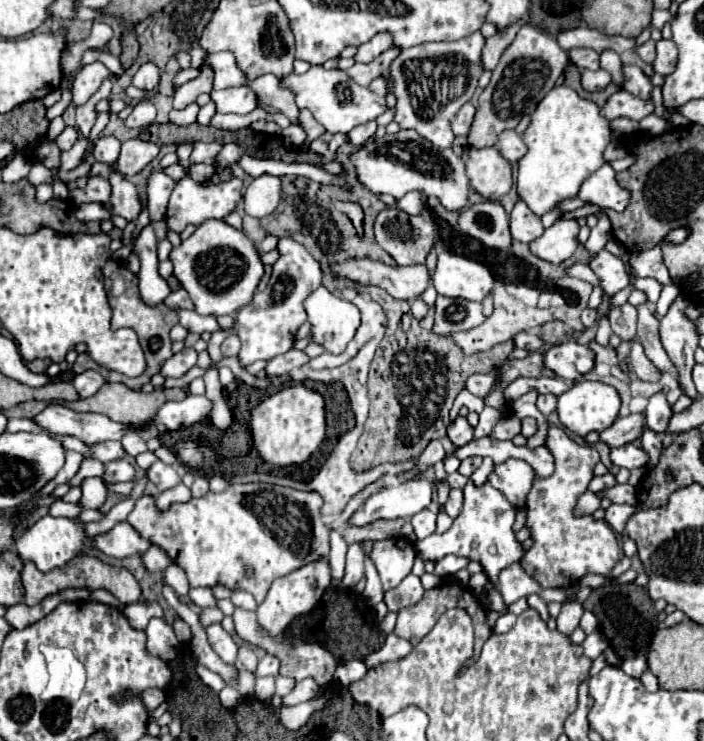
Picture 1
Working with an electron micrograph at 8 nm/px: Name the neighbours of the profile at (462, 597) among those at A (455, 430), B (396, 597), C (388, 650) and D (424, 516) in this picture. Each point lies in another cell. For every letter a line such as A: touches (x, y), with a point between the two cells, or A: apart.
A: apart
B: touches (413, 603)
C: touches (403, 638)
D: apart

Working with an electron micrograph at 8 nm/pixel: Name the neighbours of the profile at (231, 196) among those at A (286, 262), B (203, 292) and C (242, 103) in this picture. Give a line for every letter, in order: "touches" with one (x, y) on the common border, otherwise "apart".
A: apart
B: touches (209, 219)
C: apart

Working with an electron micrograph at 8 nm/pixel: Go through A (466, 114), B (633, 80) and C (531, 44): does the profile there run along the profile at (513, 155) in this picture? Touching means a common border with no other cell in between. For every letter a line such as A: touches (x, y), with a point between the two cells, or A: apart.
A: apart
B: apart
C: touches (500, 133)

